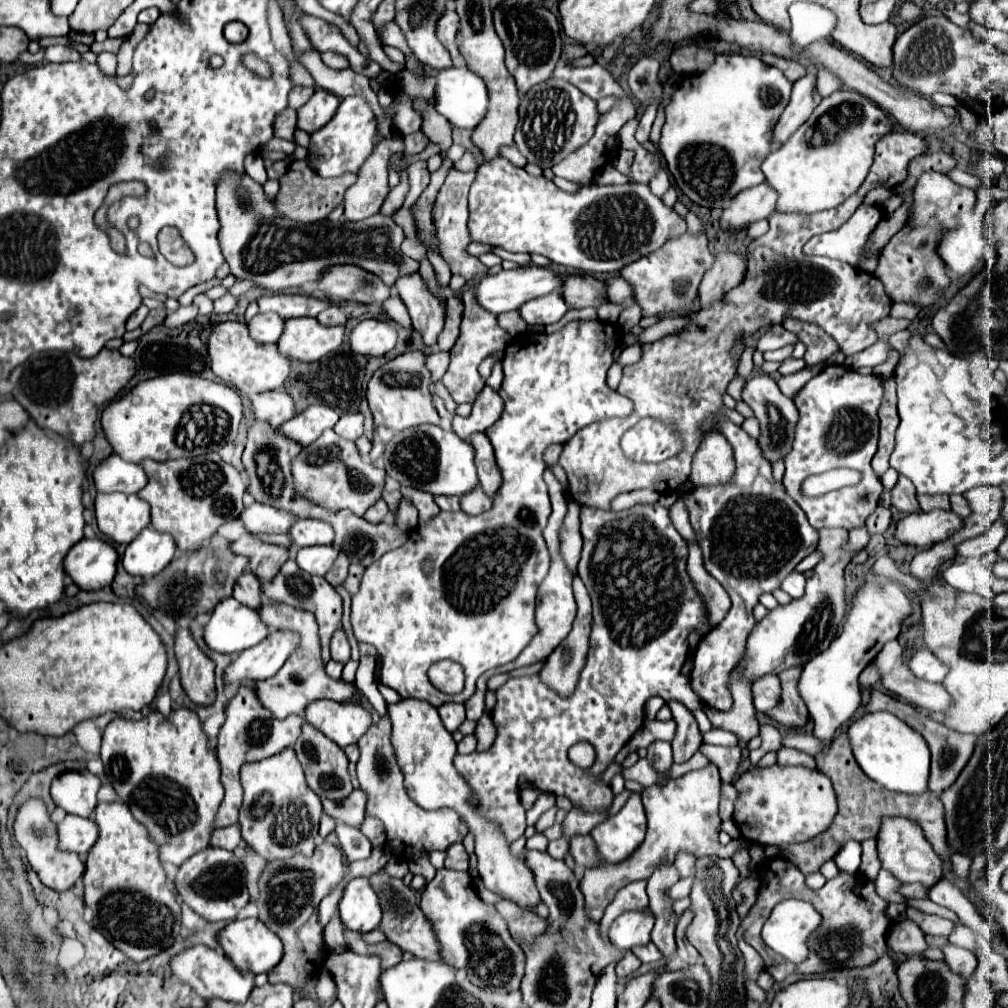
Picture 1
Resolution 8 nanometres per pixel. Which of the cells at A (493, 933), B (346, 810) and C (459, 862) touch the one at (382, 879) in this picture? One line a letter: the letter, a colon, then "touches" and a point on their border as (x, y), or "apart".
A: touches (432, 929)
B: apart
C: apart

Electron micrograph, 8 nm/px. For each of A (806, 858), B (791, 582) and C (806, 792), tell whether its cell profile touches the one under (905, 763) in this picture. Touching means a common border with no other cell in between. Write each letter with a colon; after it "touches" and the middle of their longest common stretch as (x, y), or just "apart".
A: touches (873, 779)
B: apart
C: apart

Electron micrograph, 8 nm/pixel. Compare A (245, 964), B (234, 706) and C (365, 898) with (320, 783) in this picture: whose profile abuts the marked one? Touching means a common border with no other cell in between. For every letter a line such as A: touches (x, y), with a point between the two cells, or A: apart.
A: apart
B: touches (300, 733)
C: apart

